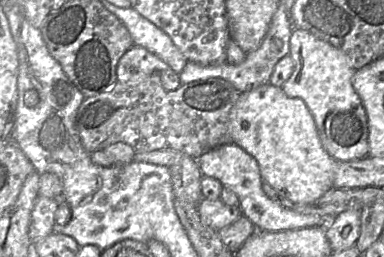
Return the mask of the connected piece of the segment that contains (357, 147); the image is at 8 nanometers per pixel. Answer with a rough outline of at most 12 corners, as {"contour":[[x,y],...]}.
{"contour":[[300,28],[281,88],[304,101],[324,149],[367,157],[347,55]]}

